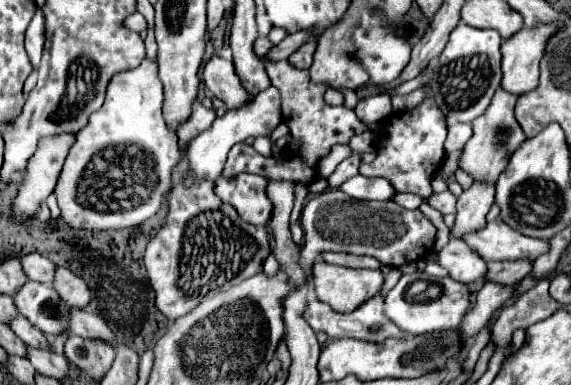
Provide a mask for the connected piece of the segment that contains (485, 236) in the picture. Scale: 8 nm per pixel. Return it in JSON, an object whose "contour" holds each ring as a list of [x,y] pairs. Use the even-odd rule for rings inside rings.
{"contour":[[[489,221],[483,229],[465,233],[461,239],[471,245],[485,261],[509,261],[521,257],[535,261],[549,249],[547,241],[515,233],[515,229],[507,227],[503,221]]]}

